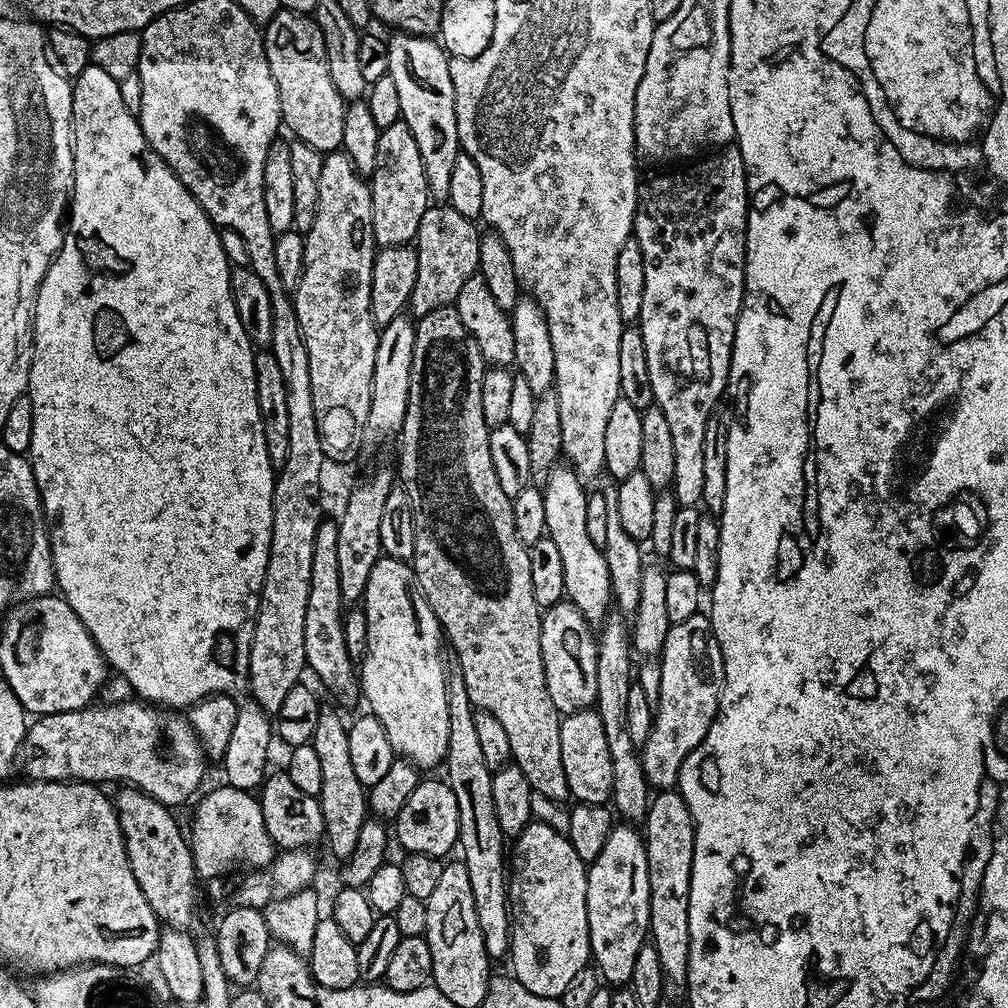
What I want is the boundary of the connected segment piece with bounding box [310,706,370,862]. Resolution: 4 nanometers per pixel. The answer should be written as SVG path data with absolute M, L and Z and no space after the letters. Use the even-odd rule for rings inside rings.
M321 707L318 727L315 728L310 743L314 746L322 766L322 790L318 799L324 819L323 839L326 844L328 840L329 850L340 862L344 862L350 854L354 854L354 846L358 846L358 834L362 834L364 821L370 816L365 786L358 782L354 765L350 762L350 738L346 720L334 709Z

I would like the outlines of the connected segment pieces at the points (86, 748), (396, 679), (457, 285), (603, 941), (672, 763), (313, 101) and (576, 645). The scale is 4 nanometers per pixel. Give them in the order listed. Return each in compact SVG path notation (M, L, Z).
M139 699L108 704L105 708L89 706L78 712L50 714L33 719L22 749L22 772L32 782L101 782L113 780L116 786L140 788L158 802L175 806L184 804L201 791L206 757L196 731L188 724L187 715L176 710L165 710Z
M381 555L374 570L370 570L370 582L366 582L362 607L368 623L368 652L358 672L363 699L368 699L372 707L369 708L371 715L377 716L382 722L386 738L390 738L390 746L397 757L409 760L421 770L439 769L448 749L446 668L442 660L440 664L442 629L418 586L411 563Z
M447 202L433 203L422 214L418 234L414 241L418 258L418 274L414 278L414 290L410 290L407 311L419 318L430 310L442 310L455 305L462 285L478 271L478 246L482 235L477 221L462 218Z
M617 823L602 846L602 854L587 865L586 918L590 938L591 959L603 983L628 986L632 983L638 950L649 939L650 878L644 838L631 823Z
M697 614L686 618L686 622L672 625L658 663L662 678L658 710L650 734L639 753L649 785L656 790L672 790L677 787L680 779L682 762L686 762L686 758L700 745L702 738L706 738L720 710L720 689L724 686L724 655L720 652L716 635L712 633L711 619L707 615Z
M281 10L271 22L263 25L262 35L266 62L278 86L283 127L289 128L295 139L306 142L306 146L314 146L314 150L325 154L337 151L342 145L342 122L346 101L340 97L338 90L334 90L334 82L330 82L330 70L326 66L326 46L322 38L322 30L317 26L315 19L303 12Z
M566 598L540 617L540 645L542 646L542 666L546 674L546 690L550 694L550 702L564 716L592 708L598 694L598 662L596 661L596 641L593 625Z

